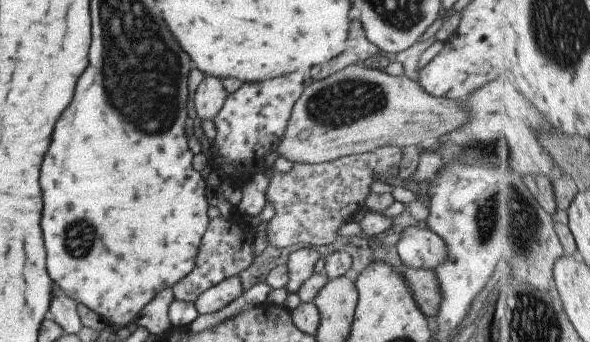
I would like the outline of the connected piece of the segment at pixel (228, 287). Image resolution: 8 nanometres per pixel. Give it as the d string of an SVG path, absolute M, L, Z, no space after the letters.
M240 275L224 278L215 286L209 287L197 300L194 302L198 313L202 316L214 313L226 307L230 302L239 298L244 293Z

